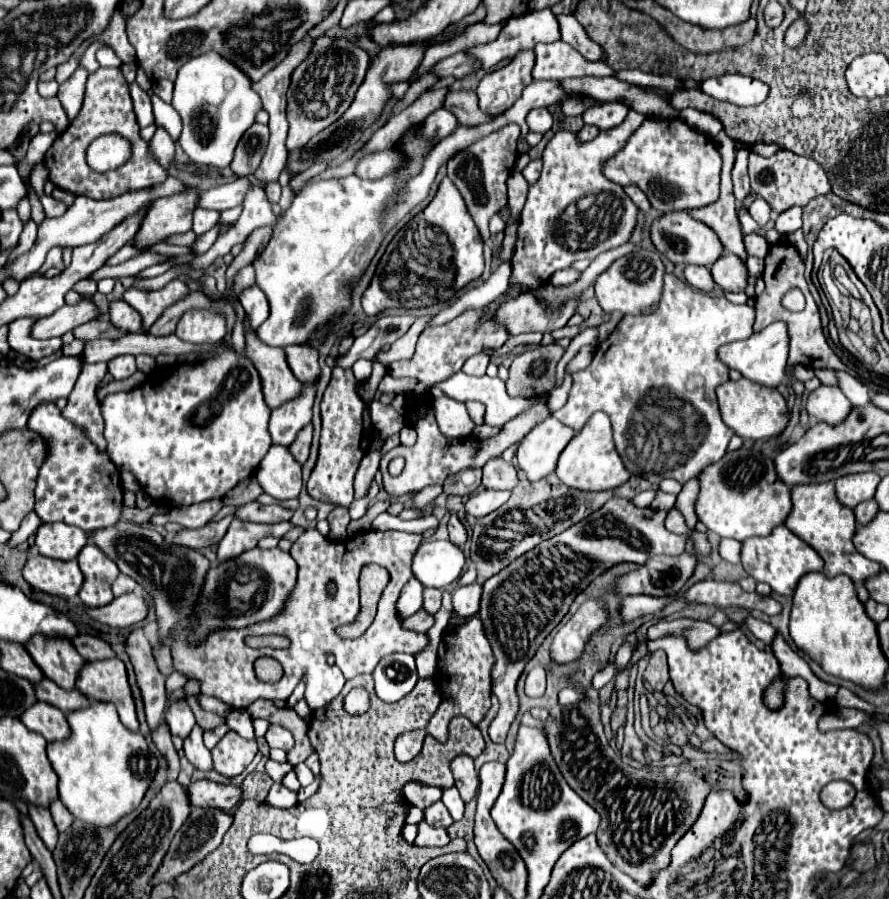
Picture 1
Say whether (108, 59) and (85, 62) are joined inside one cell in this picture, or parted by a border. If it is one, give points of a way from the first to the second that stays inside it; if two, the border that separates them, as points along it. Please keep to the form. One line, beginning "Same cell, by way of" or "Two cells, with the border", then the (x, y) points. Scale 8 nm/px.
Two cells, with the border (99, 67), (99, 62), (96, 60), (95, 55), (96, 52), (102, 47), (102, 44)

